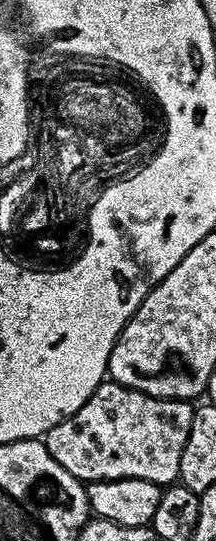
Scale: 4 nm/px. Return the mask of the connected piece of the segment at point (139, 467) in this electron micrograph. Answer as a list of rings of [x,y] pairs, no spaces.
[[[111,380],[100,386],[66,420],[42,435],[44,447],[81,482],[119,478],[150,480],[163,488],[180,477],[182,448],[190,436],[194,406],[182,398],[155,398]]]

